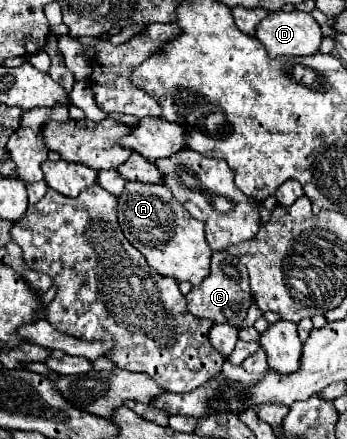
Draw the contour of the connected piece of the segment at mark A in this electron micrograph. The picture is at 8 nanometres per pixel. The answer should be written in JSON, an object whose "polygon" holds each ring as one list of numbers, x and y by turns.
{"polygon":[[129,182,125,186,125,194,119,198,119,224,127,240,143,252,147,264,161,276,175,278,177,282,191,282,193,286,199,286,203,278,209,274,209,258,211,248,205,242,205,222,193,220,177,200,173,200,171,192,163,184,141,184,141,182]]}

